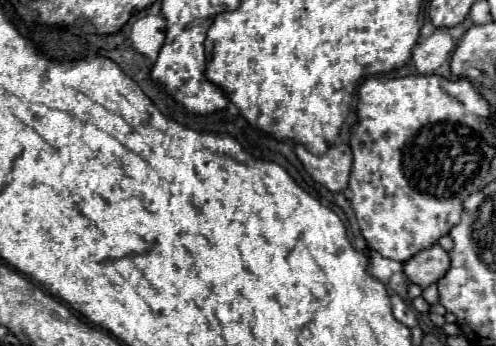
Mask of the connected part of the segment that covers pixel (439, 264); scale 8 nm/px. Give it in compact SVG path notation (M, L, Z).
M434 244L432 248L426 248L424 252L418 252L416 256L412 256L412 260L406 260L402 268L404 268L406 278L412 284L426 288L438 282L440 276L444 276L444 272L450 268L450 256L446 250Z

